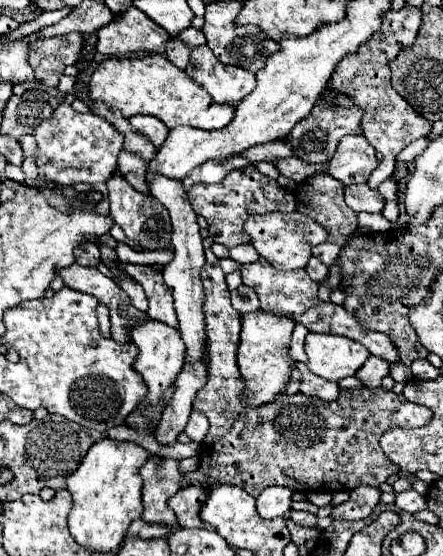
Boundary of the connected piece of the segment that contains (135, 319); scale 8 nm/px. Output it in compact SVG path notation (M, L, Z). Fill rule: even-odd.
M78 263L60 269L58 271L64 279L66 287L78 289L82 293L94 295L100 303L104 303L110 309L110 321L112 321L112 337L114 341L130 343L132 337L132 329L138 327L140 323L144 323L146 315L140 313L130 297L118 287L118 283L112 277L106 277L100 269L96 267L82 267Z

